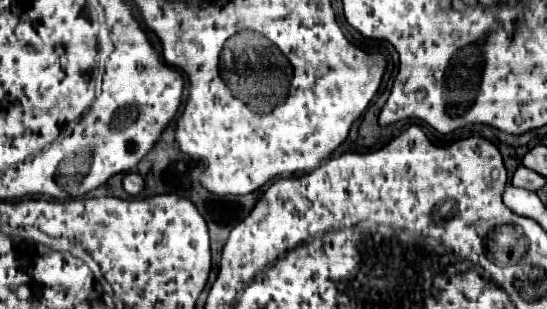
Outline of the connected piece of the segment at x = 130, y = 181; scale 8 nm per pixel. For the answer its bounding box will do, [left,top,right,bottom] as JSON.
[124,174,144,196]

